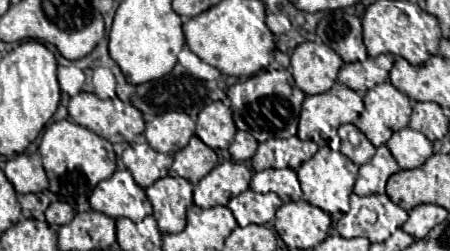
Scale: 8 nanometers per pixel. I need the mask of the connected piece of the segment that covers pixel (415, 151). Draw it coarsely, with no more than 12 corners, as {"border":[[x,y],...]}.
{"border":[[412,128],[394,132],[386,146],[398,166],[418,168],[432,142]]}

